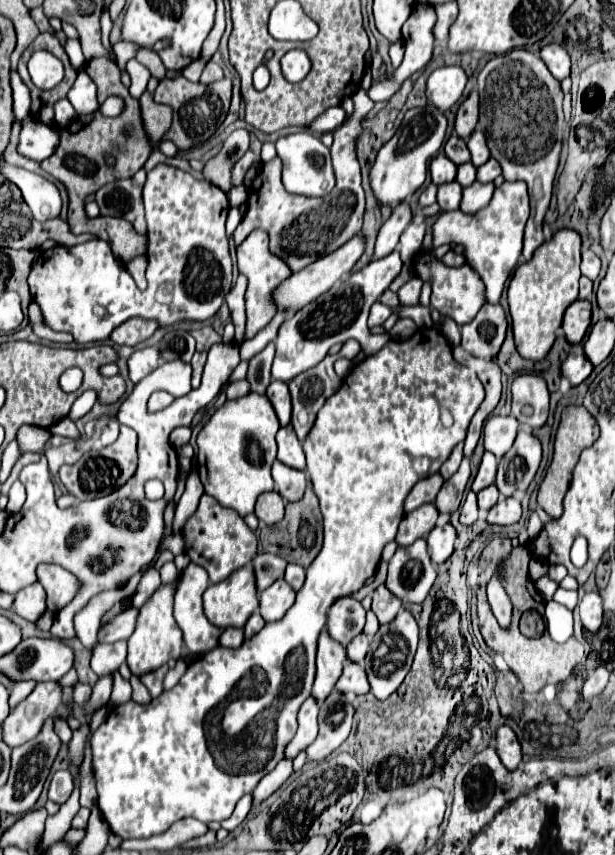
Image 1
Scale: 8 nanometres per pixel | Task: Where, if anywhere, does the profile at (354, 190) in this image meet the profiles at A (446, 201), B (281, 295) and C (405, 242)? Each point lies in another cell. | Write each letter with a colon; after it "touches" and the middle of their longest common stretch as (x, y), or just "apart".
A: apart
B: touches (327, 253)
C: apart

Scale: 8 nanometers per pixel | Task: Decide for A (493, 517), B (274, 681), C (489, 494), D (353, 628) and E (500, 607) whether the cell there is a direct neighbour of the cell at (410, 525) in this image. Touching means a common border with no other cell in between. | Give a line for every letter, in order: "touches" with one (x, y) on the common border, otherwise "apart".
A: apart
B: touches (399, 525)
C: apart
D: apart
E: apart

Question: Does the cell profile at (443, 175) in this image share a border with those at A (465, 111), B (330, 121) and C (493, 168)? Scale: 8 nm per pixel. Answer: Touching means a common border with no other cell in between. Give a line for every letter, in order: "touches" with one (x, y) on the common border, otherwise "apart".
A: apart
B: apart
C: apart

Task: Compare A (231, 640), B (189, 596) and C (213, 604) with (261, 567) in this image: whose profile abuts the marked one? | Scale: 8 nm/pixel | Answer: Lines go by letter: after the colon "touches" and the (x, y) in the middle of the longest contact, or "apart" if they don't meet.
A: apart
B: apart
C: touches (254, 577)

